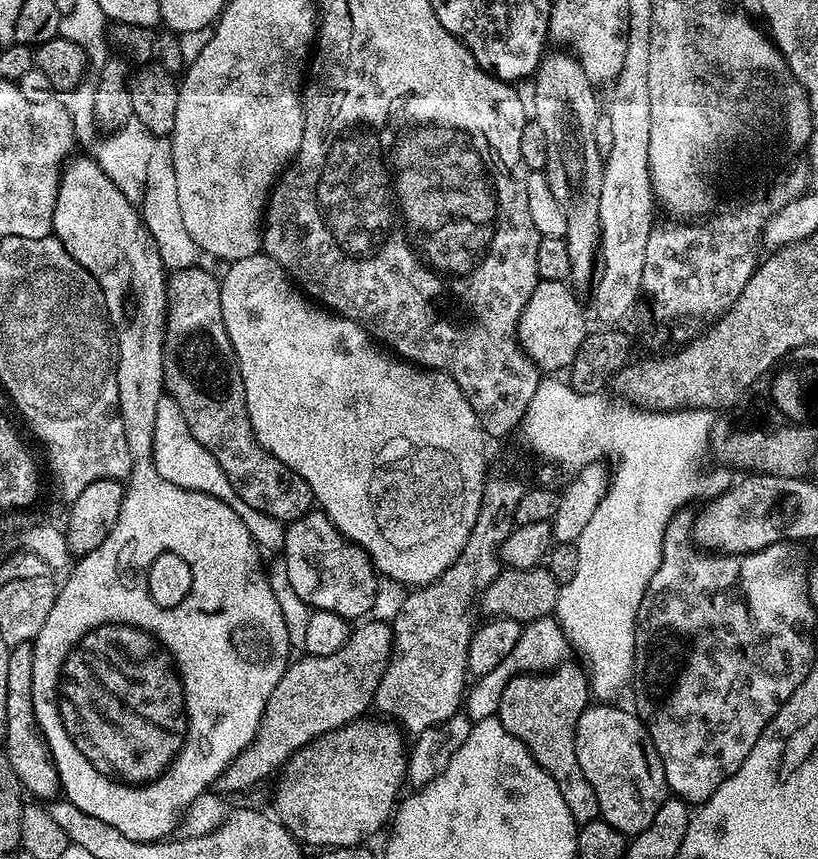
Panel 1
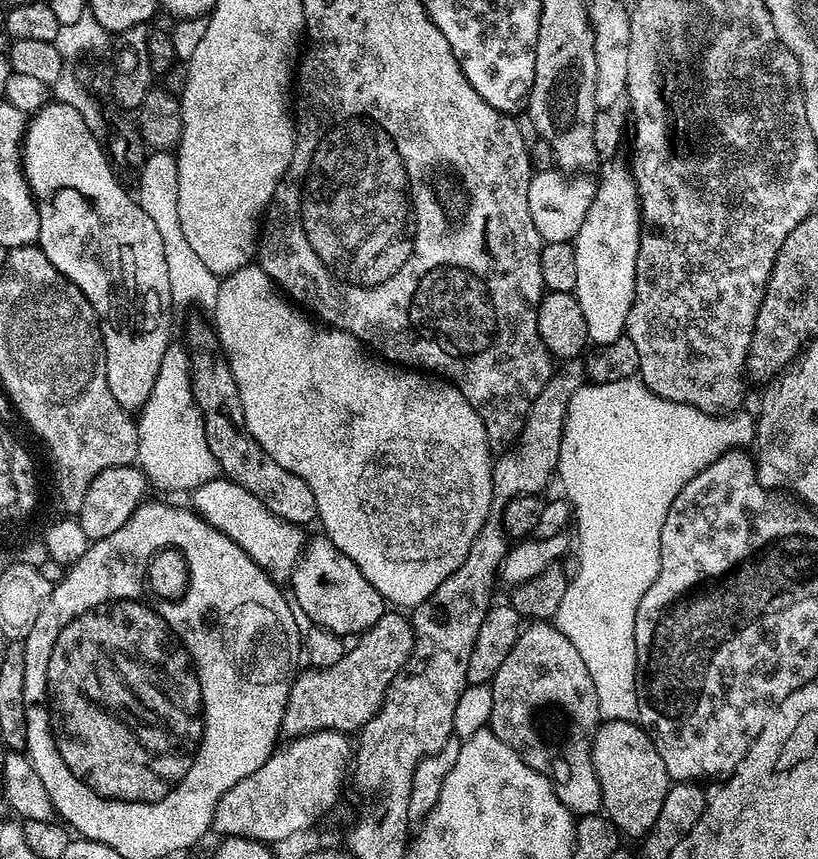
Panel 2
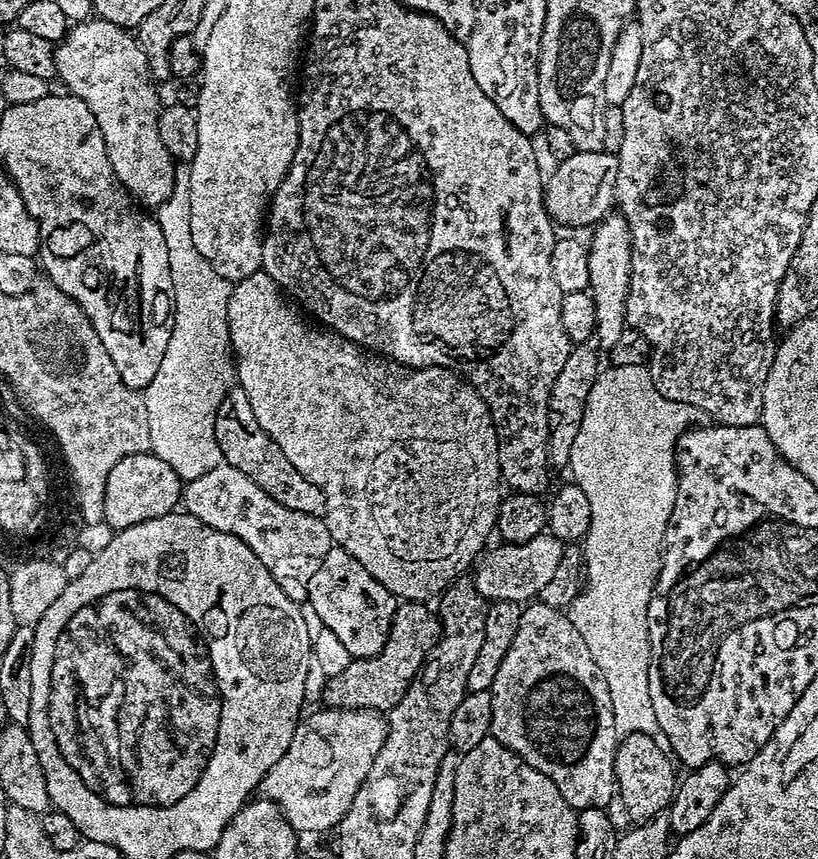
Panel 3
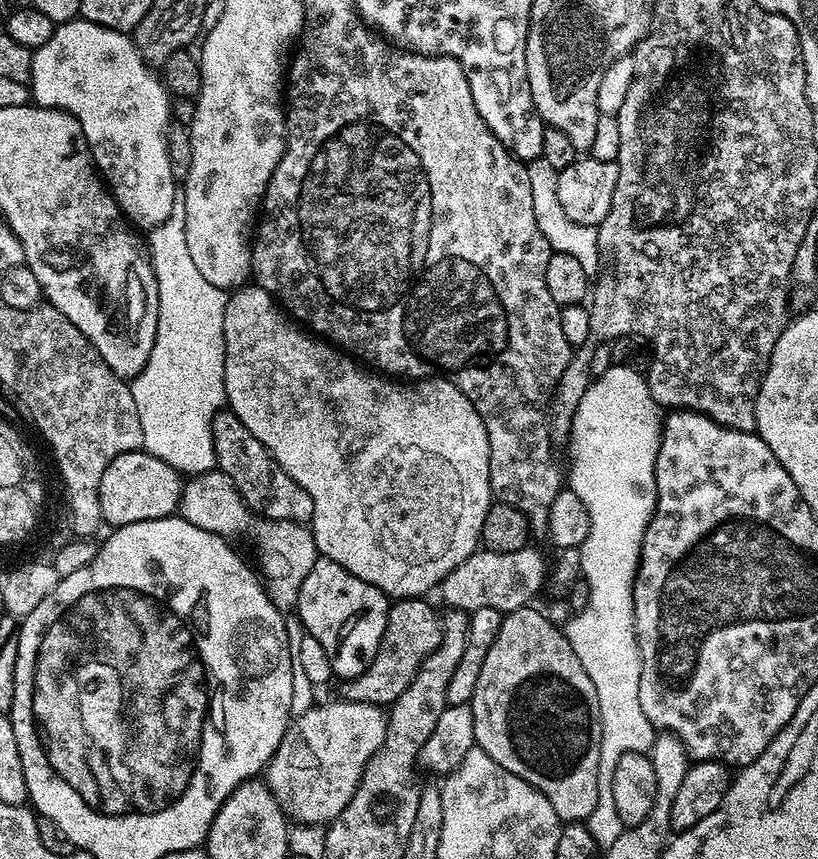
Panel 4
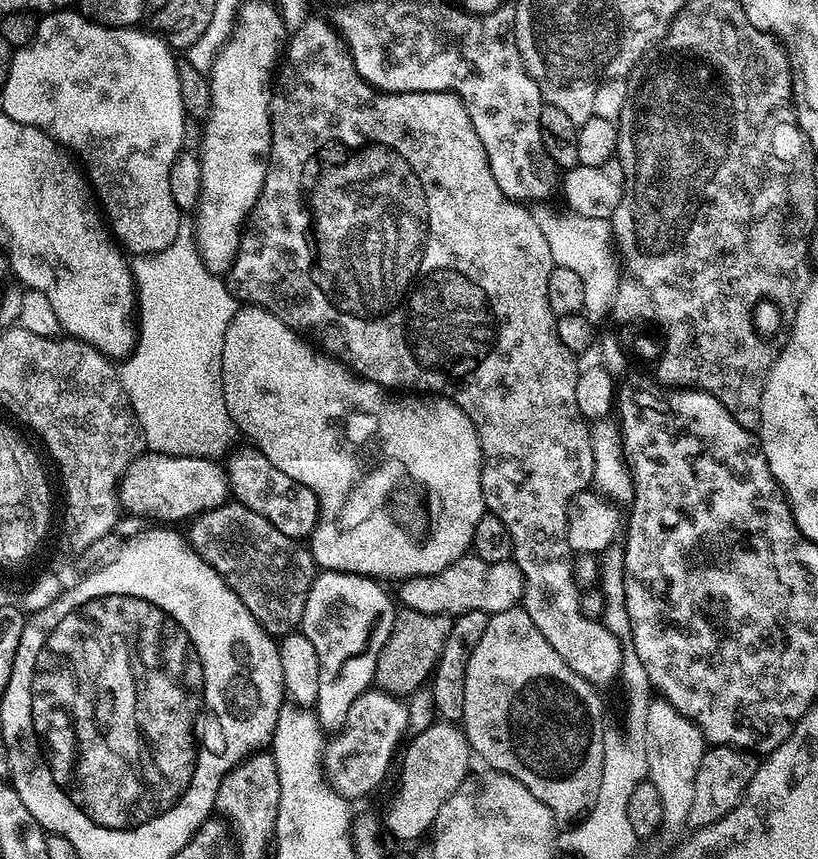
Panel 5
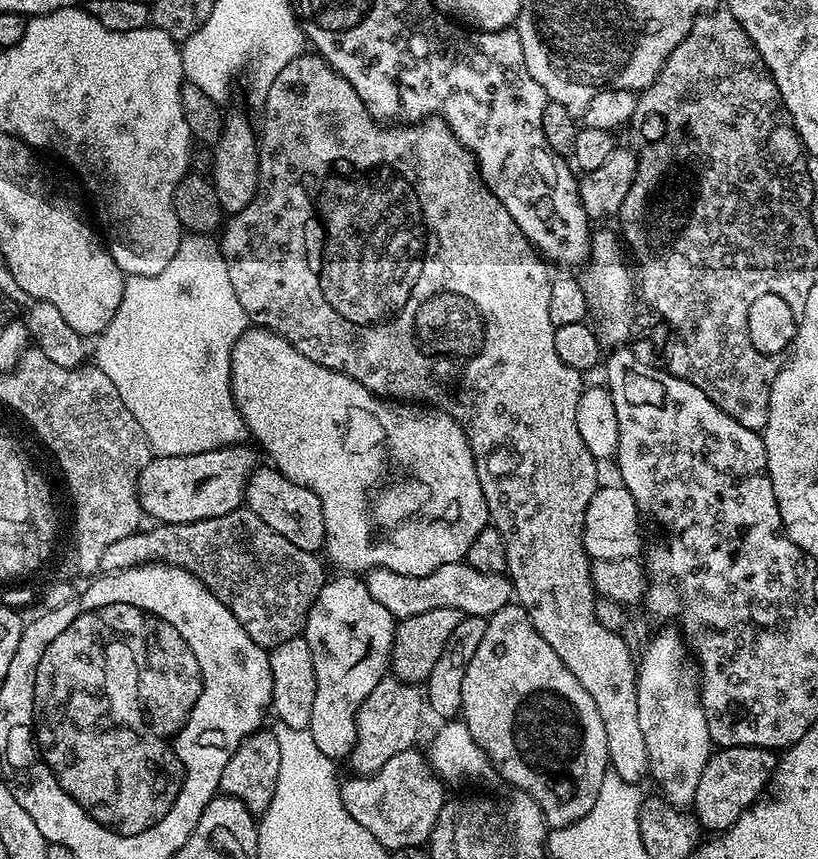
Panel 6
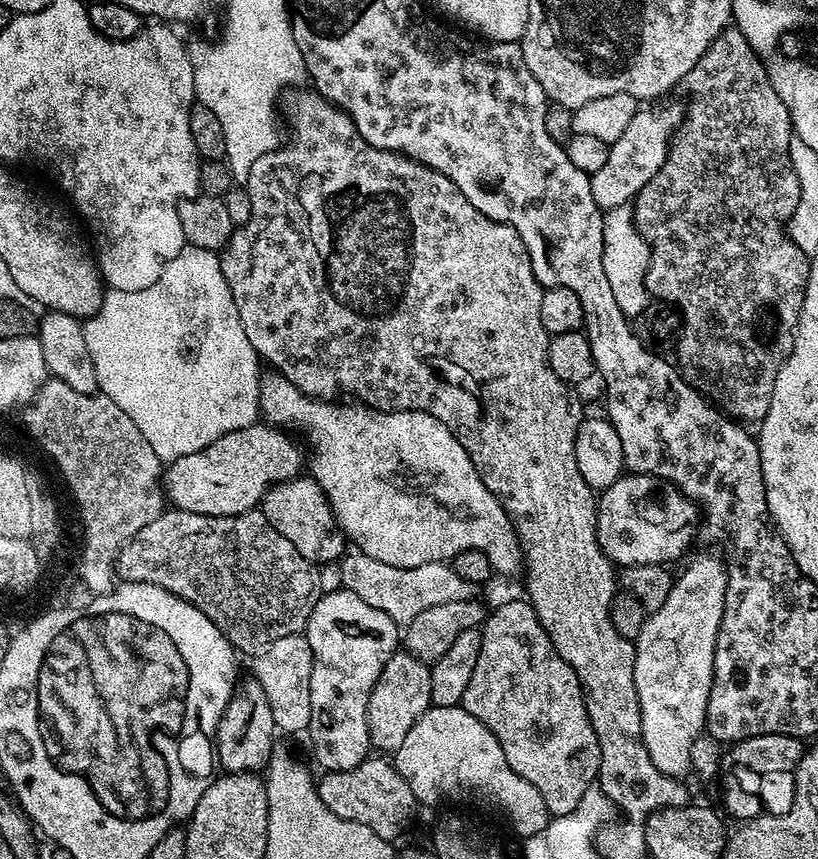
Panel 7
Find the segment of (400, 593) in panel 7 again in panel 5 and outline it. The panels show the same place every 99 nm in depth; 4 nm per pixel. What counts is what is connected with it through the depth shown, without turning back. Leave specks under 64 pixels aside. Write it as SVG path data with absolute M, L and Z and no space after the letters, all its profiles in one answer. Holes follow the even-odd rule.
M466 554L446 570L429 576L415 576L399 585L403 607L418 610L422 614L449 615L453 618L470 610L482 610L489 614L508 610L521 603L524 595L524 575L512 560L506 562L482 562L474 554Z

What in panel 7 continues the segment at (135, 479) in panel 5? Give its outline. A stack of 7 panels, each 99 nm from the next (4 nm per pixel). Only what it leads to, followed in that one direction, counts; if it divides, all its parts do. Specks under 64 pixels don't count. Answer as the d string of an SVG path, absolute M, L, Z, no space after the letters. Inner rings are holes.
M257 422L242 430L222 434L222 438L218 438L210 446L173 460L163 469L162 487L167 503L182 512L207 516L237 516L253 511L273 484L281 484L283 480L291 480L301 475L300 448L291 438L293 439L287 431L274 428L267 422Z

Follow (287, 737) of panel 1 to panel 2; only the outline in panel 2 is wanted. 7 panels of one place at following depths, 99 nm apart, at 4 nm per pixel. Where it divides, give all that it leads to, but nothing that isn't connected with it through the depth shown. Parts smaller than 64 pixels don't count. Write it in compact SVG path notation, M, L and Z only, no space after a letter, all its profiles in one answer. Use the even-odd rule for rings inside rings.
M385 610L382 618L378 618L378 622L374 622L374 626L359 633L356 642L357 644L353 648L351 645L345 651L342 658L338 658L338 662L334 662L334 666L329 668L309 667L308 672L301 671L293 679L286 710L282 714L280 723L280 731L285 737L309 736L312 732L356 734L360 732L366 722L370 722L370 718L374 718L374 714L378 714L390 682L394 682L398 670L402 670L402 666L408 661L414 650L414 630L411 619L403 611Z

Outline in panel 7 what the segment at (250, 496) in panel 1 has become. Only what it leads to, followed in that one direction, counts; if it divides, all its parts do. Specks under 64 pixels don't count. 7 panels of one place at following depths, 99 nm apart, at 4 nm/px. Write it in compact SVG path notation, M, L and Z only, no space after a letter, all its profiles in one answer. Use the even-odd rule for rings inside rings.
M301 474L291 480L283 480L281 484L273 484L264 496L262 511L270 526L274 526L274 530L278 530L278 534L290 541L294 550L298 550L298 554L312 564L323 566L331 560L339 561L345 555L344 531L332 513L322 486L318 486L318 482L307 475Z

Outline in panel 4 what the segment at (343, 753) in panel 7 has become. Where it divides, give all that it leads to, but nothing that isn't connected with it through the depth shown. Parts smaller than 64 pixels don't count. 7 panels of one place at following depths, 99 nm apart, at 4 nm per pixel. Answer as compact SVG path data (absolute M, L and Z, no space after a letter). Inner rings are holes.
M318 558L301 584L295 611L300 612L303 631L322 642L326 658L332 663L332 675L340 682L361 676L382 642L388 621L389 597L382 590L354 578L338 562Z

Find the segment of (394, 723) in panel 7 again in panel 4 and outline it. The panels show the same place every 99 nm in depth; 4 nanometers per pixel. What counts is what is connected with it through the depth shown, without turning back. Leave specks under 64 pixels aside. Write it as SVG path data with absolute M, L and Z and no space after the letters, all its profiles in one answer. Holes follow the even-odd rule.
M343 698L337 700L337 704L317 703L289 723L266 772L268 789L284 809L284 815L289 821L299 822L304 826L327 826L346 810L364 776L364 771L367 770L367 764L386 738L388 717L381 705L363 704L357 700Z

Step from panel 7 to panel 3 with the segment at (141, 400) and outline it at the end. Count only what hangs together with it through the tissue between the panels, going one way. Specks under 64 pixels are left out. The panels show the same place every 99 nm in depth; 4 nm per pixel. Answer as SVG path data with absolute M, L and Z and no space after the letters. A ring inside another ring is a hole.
M164 200L160 209L154 212L156 225L159 226L164 239L164 253L168 284L172 288L172 329L168 332L168 341L164 344L164 353L160 361L151 369L152 377L144 388L144 420L142 416L142 432L148 435L147 451L157 456L162 463L181 481L187 482L198 478L210 467L206 443L206 421L208 416L208 399L212 396L212 383L216 380L216 359L220 356L220 340L222 344L222 313L230 291L229 281L222 279L206 261L194 250L190 238L186 208L176 200Z

